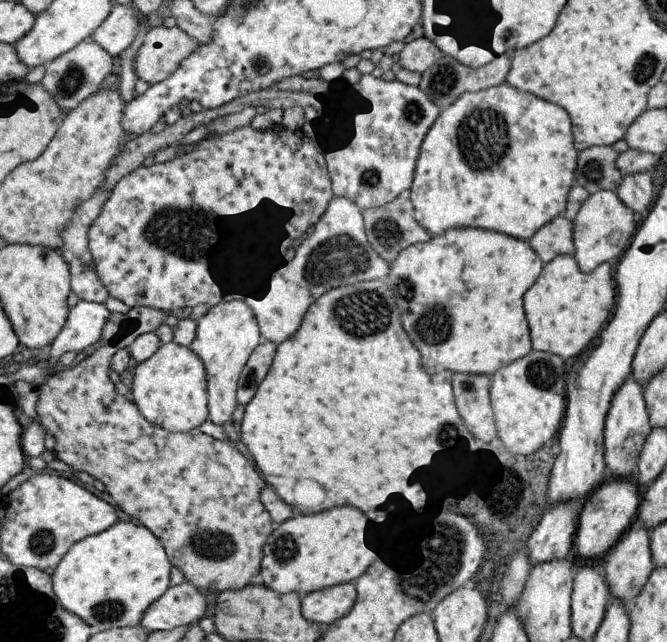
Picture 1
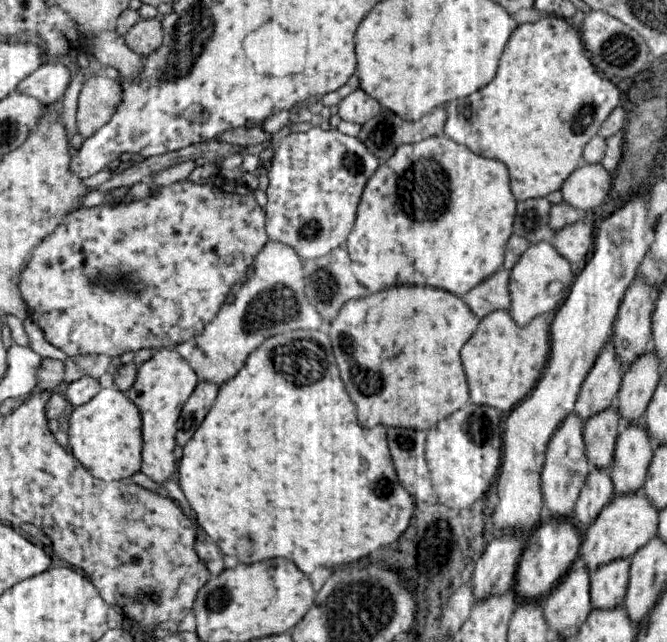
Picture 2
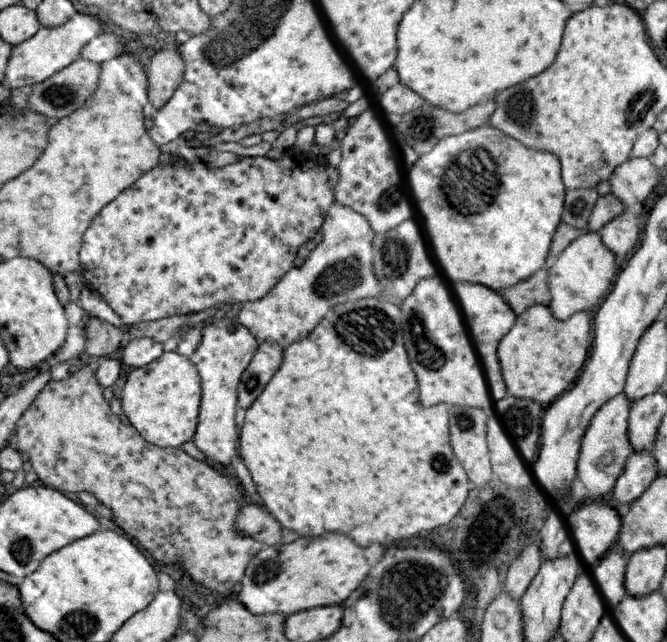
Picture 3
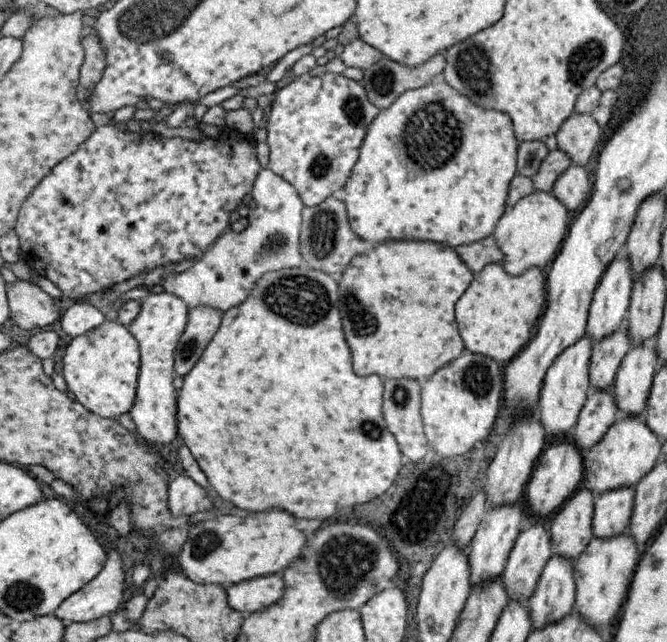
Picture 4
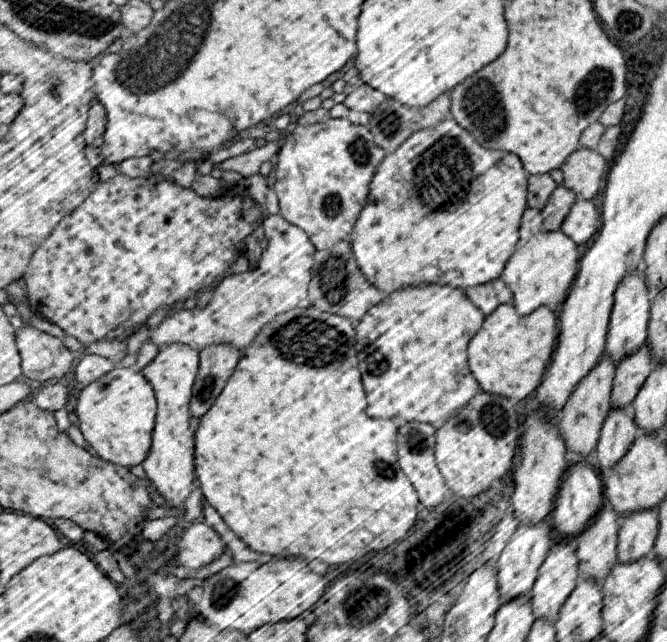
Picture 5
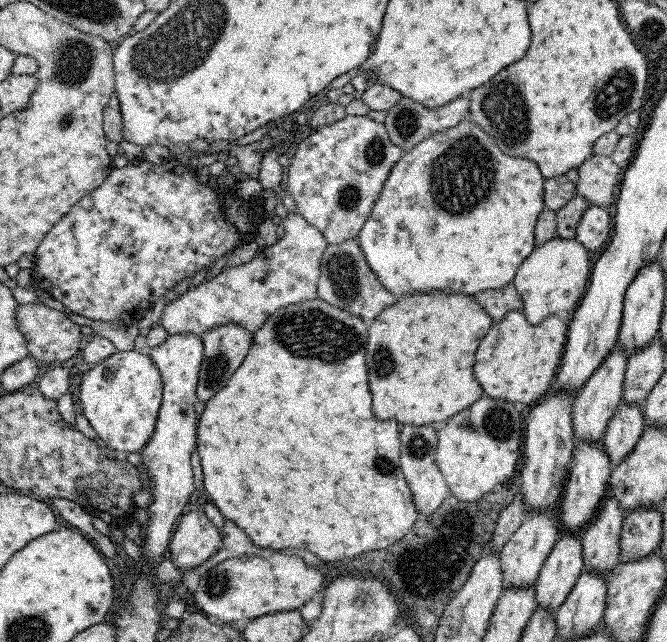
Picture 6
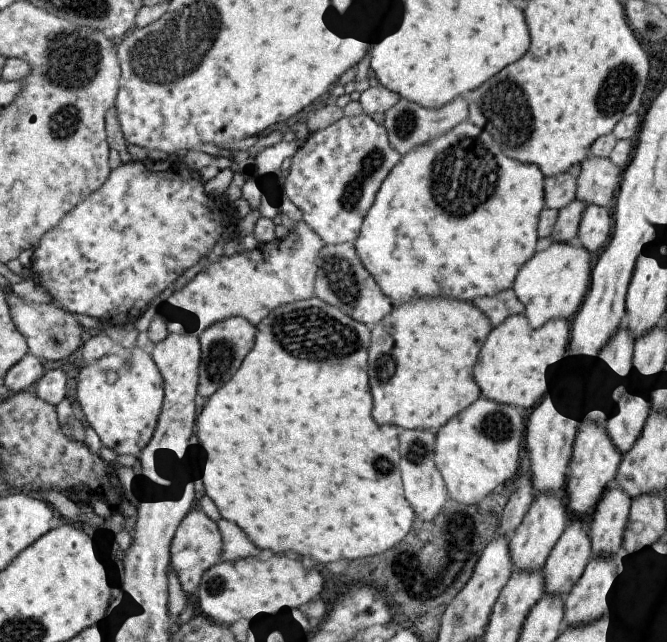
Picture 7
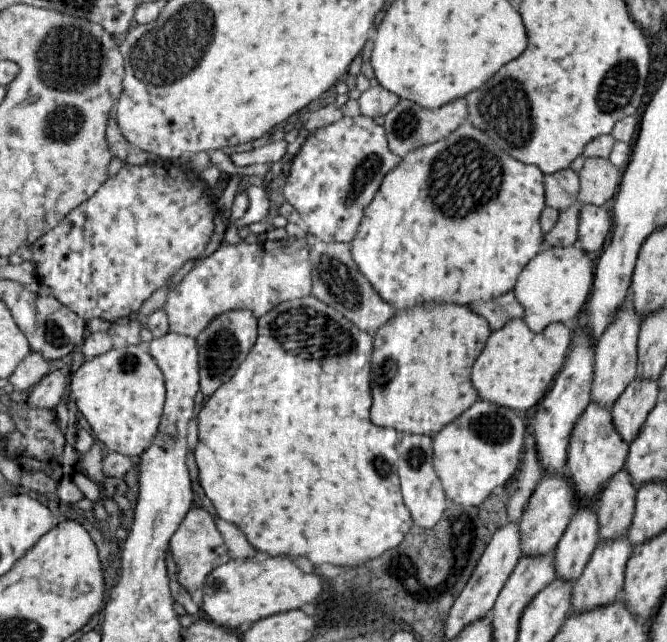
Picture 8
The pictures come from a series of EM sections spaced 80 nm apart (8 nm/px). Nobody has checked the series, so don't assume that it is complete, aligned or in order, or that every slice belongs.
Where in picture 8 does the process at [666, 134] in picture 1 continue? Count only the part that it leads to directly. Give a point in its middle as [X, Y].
[598, 177]

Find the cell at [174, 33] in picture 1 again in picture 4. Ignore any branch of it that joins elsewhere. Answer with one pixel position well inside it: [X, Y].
[94, 57]

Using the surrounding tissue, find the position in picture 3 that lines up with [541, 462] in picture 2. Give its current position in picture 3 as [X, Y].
[577, 455]

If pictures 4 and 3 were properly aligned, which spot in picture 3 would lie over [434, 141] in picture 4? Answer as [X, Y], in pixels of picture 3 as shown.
[477, 187]

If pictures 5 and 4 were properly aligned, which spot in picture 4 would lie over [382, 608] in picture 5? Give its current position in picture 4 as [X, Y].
[361, 567]

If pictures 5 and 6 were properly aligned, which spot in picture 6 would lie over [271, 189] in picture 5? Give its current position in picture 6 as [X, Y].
[286, 181]

